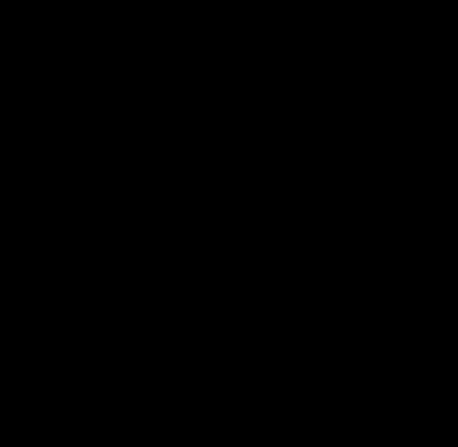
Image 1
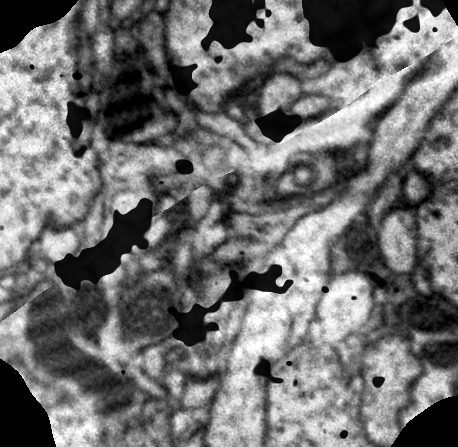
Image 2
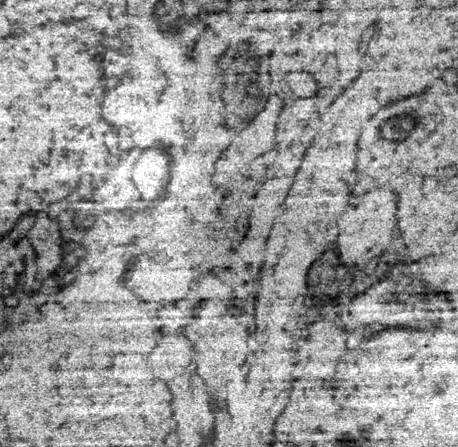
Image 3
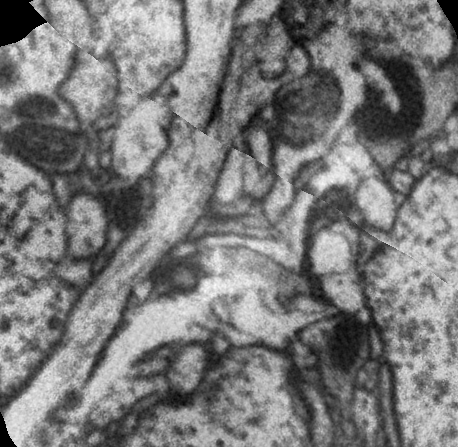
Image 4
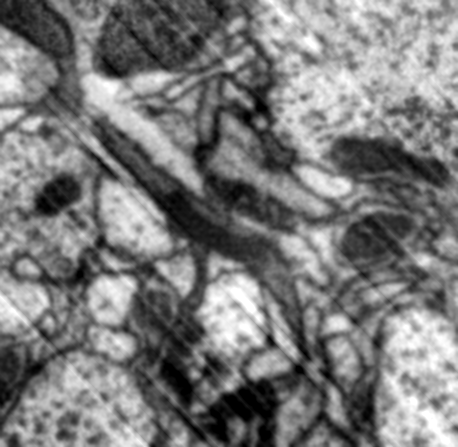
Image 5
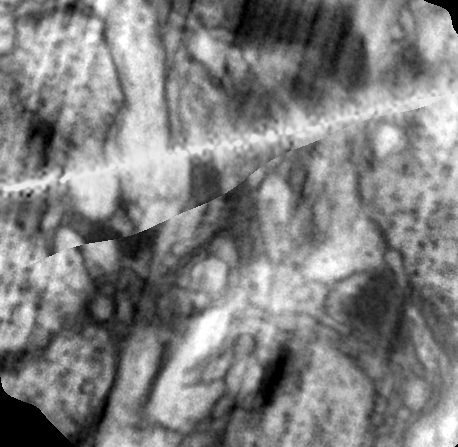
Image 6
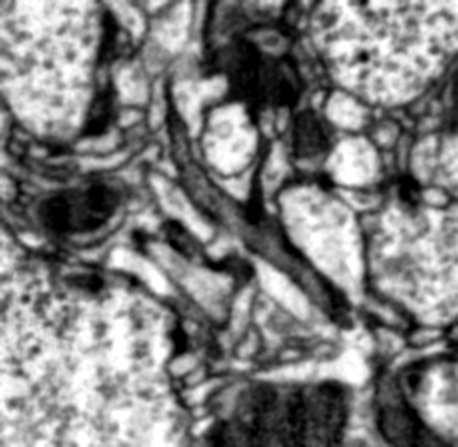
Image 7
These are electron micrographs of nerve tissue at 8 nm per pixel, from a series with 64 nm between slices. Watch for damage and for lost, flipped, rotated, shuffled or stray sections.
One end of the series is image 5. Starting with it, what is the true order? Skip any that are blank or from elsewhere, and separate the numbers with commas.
5, 7, 6, 2, 4, 3

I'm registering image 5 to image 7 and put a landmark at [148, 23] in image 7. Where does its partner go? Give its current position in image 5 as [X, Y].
[322, 419]

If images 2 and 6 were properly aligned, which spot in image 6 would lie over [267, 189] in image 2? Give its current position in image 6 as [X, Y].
[240, 249]

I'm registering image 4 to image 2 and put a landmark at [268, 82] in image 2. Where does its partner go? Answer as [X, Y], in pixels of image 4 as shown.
[198, 386]

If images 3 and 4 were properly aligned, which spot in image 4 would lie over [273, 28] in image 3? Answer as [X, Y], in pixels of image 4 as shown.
[324, 46]

